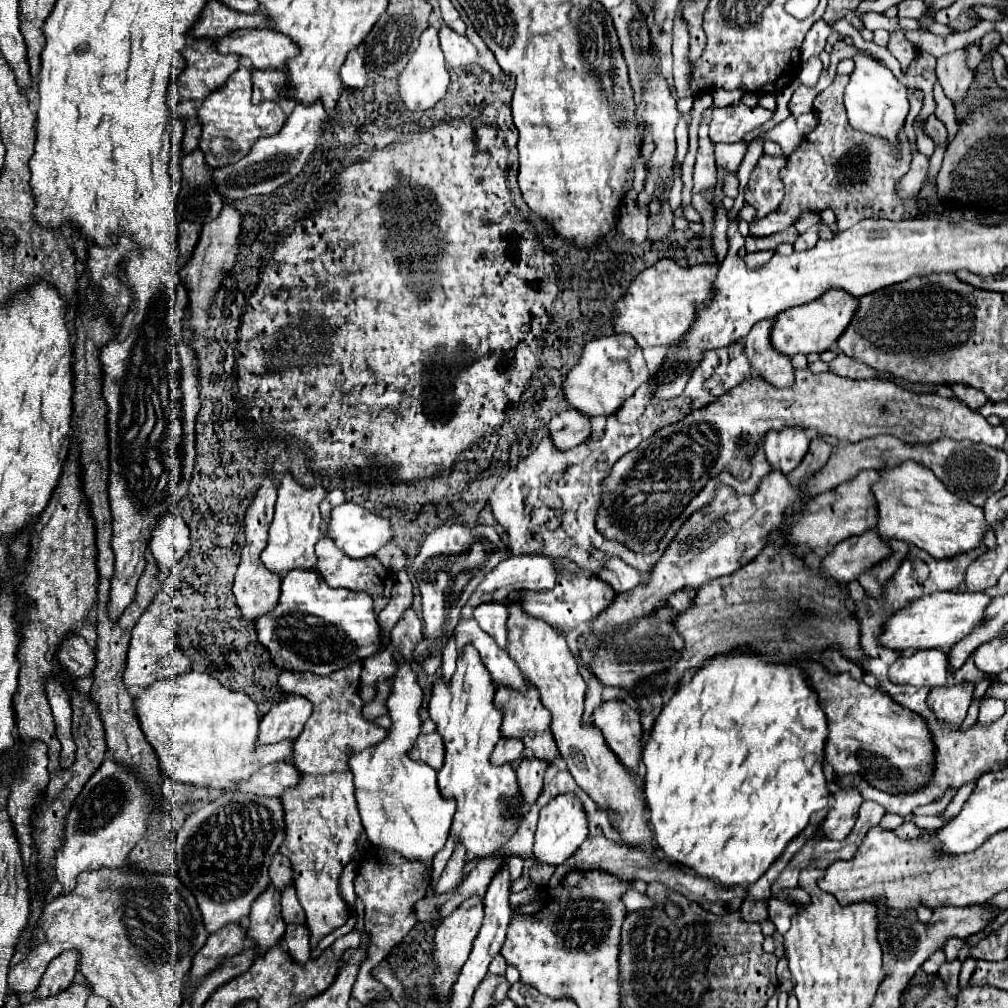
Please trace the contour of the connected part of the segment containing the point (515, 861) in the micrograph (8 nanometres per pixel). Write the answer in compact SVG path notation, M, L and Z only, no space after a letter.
M513 855L508 859L508 868L512 880L518 879L522 875L524 860L518 856Z

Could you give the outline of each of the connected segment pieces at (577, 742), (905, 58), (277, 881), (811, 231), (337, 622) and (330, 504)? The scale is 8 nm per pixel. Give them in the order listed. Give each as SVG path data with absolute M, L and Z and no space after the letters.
M511 593L507 597L509 603L509 655L517 661L519 669L525 673L527 681L531 681L539 695L545 709L551 713L551 731L557 741L559 753L567 761L567 767L581 789L589 793L589 797L605 807L615 821L615 827L625 837L627 845L641 847L645 851L653 851L651 847L651 829L645 819L645 805L643 805L643 785L637 777L631 777L627 769L619 763L613 751L607 747L603 735L589 723L581 723L583 715L583 699L585 699L585 679L579 673L577 659L571 655L565 633L557 633L551 625L545 625L541 619L529 617L519 605L519 593Z
M891 33L891 41L889 41L889 47L887 47L897 59L899 59L899 63L901 63L901 67L903 67L903 71L907 71L907 67L909 67L909 63L915 59L915 55L917 55L917 47L915 45L911 45L905 37L903 37L903 33Z
M275 853L273 855L273 861L269 865L269 877L273 881L273 885L283 891L291 881L293 881L293 871L291 871L291 865L289 865L289 859L281 853Z
M813 225L809 227L805 233L801 233L795 241L795 251L805 251L805 249L811 249L815 247L815 243L819 241L819 225Z
M295 569L281 577L277 609L255 621L257 641L271 653L279 669L311 671L329 675L349 667L355 659L367 659L379 651L379 625L373 613L373 599L367 593L333 589L317 571Z
M331 489L331 491L325 495L323 503L321 503L321 513L323 513L323 517L327 517L327 515L329 515L329 511L331 511L335 505L343 503L343 501L345 501L343 491L341 491L341 489Z

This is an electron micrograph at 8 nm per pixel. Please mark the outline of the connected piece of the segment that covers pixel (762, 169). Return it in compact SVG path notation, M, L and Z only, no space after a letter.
M761 155L755 169L749 175L749 183L745 185L745 201L755 207L755 219L761 219L775 211L783 201L783 185L779 179L779 171L785 167L783 157Z

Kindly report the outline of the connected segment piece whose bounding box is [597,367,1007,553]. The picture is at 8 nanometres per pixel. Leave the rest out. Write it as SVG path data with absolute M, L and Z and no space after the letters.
M809 367L795 371L795 383L791 387L779 389L775 385L767 385L757 375L747 377L743 383L731 389L731 393L719 397L717 401L695 409L681 421L667 425L653 433L651 439L645 439L635 451L623 455L615 465L609 481L601 485L605 493L601 493L601 509L597 509L597 529L609 541L621 541L627 549L635 553L653 553L659 547L659 541L669 531L671 523L685 511L689 501L707 485L711 477L717 477L721 471L729 471L733 477L745 481L751 475L751 457L755 455L763 435L769 429L781 429L785 425L801 425L817 435L831 435L837 439L847 439L849 443L857 443L875 435L895 435L907 443L931 443L941 437L949 437L955 441L971 439L975 443L985 443L1001 449L1007 439L1007 429L1003 425L991 427L985 417L967 409L961 401L945 399L939 395L917 395L913 391L901 389L891 381L867 379L853 381L843 379L831 371L827 373L811 373Z

